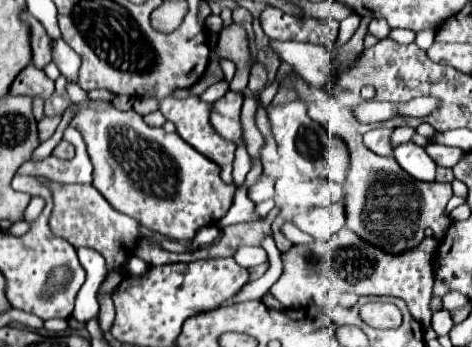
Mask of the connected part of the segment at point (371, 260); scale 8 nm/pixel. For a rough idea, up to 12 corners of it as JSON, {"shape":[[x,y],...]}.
{"shape":[[351,230],[291,246],[271,286],[285,308],[333,292],[399,296],[431,322],[425,238],[387,254]]}

